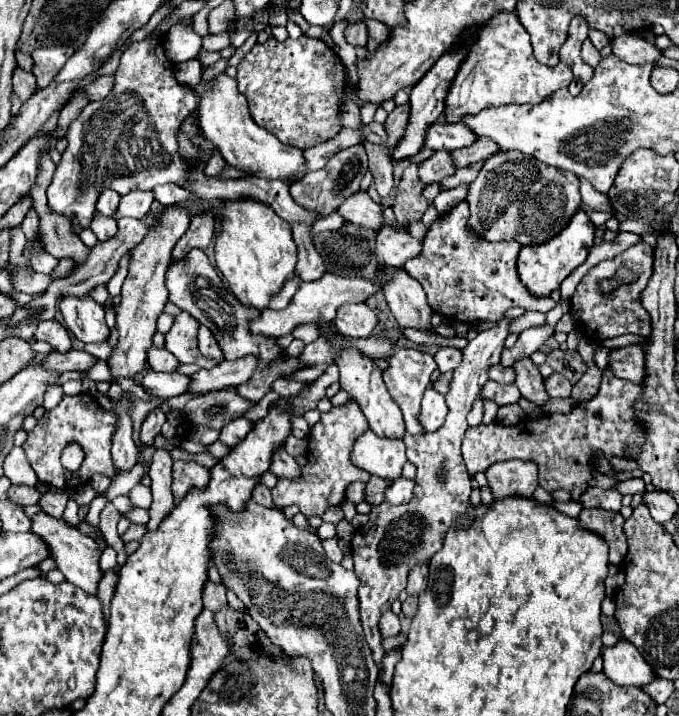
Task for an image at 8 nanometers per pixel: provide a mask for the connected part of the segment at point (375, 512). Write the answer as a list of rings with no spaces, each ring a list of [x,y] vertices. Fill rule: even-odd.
[[[503,317],[495,327],[481,331],[469,345],[463,349],[463,363],[453,373],[451,391],[445,395],[449,405],[449,415],[441,429],[415,437],[405,435],[407,459],[417,465],[415,491],[409,503],[389,505],[381,503],[371,509],[369,521],[365,527],[355,531],[351,541],[351,555],[355,561],[355,575],[359,577],[359,615],[365,631],[365,639],[373,651],[373,659],[381,665],[385,651],[381,649],[379,635],[379,617],[391,609],[391,603],[407,587],[409,571],[417,565],[425,565],[431,557],[443,547],[445,533],[449,527],[467,521],[471,477],[463,463],[461,443],[467,431],[467,413],[473,407],[473,401],[481,397],[481,389],[487,383],[487,367],[499,363],[505,339],[509,337],[509,327],[513,319]]]

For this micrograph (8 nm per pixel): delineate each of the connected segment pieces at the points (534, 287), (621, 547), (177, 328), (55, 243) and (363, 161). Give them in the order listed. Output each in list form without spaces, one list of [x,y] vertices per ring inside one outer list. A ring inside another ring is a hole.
[[[579,209],[569,221],[569,225],[557,237],[553,237],[543,245],[523,247],[519,251],[519,263],[517,263],[519,277],[523,279],[523,283],[527,283],[527,287],[531,287],[531,291],[535,291],[535,295],[549,295],[553,289],[559,289],[561,281],[587,259],[593,247],[593,239],[595,239],[595,225],[587,217],[587,213]]]
[[[583,509],[579,515],[579,521],[589,531],[597,531],[597,535],[603,535],[609,543],[609,555],[611,563],[619,565],[627,555],[627,535],[623,531],[623,517],[615,511],[605,509]]]
[[[181,311],[175,317],[171,331],[165,335],[165,341],[167,341],[165,349],[171,351],[181,363],[195,363],[203,369],[211,369],[217,363],[199,353],[197,331],[199,331],[199,321],[193,319],[187,311]]]
[[[51,157],[43,159],[39,179],[35,181],[35,187],[31,187],[29,191],[33,197],[33,207],[39,213],[39,233],[51,255],[55,255],[57,259],[73,259],[77,265],[81,265],[87,261],[91,249],[79,239],[79,235],[75,235],[69,219],[53,215],[47,207],[45,191],[53,179],[53,173],[55,173],[55,163],[51,161]]]
[[[355,145],[355,147],[335,153],[323,169],[307,173],[305,179],[301,179],[299,183],[293,183],[291,195],[295,195],[295,199],[299,199],[299,203],[307,203],[307,207],[315,207],[315,211],[323,211],[323,215],[329,215],[335,211],[335,207],[339,207],[339,201],[343,201],[347,195],[351,195],[359,189],[367,171],[369,171],[367,151],[363,145]],[[303,185],[305,185],[305,193],[303,193]]]

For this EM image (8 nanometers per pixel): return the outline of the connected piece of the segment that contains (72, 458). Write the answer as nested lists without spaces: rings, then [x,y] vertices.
[[[67,445],[67,449],[63,449],[63,455],[61,455],[61,463],[63,467],[67,467],[69,471],[77,471],[83,463],[83,451],[79,449],[79,445]]]

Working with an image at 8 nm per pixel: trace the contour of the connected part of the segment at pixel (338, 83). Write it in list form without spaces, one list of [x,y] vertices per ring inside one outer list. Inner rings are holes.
[[[303,35],[297,41],[287,39],[279,43],[277,39],[269,39],[263,45],[255,45],[251,53],[237,67],[237,87],[247,97],[249,111],[255,123],[265,127],[269,133],[273,133],[279,141],[287,145],[309,149],[323,143],[325,139],[335,137],[343,129],[341,103],[347,93],[345,67],[337,57],[337,53],[321,39],[309,39]]]

